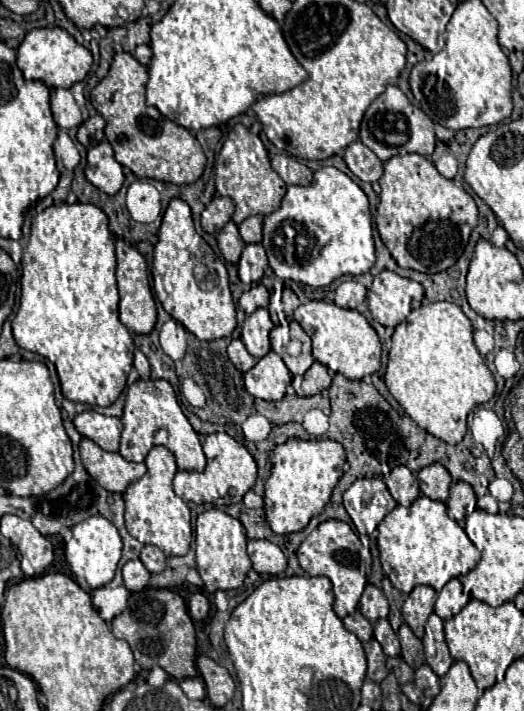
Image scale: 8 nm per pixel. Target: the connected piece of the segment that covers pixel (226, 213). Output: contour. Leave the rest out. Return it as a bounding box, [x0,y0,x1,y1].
[202,196,234,234]

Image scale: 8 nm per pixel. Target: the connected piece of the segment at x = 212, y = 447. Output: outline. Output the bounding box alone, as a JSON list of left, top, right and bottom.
[174,432,256,508]

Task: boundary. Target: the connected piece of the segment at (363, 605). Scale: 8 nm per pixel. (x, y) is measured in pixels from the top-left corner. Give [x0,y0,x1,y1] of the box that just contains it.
[358,584,388,622]

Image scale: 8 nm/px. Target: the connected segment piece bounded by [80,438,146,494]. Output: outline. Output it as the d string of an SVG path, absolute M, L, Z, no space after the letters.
M82 438L80 442L80 456L86 472L108 492L122 494L128 484L146 474L144 464L128 462L120 454L106 452L88 438Z

